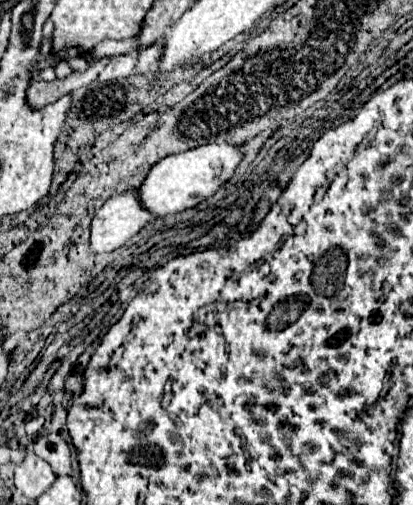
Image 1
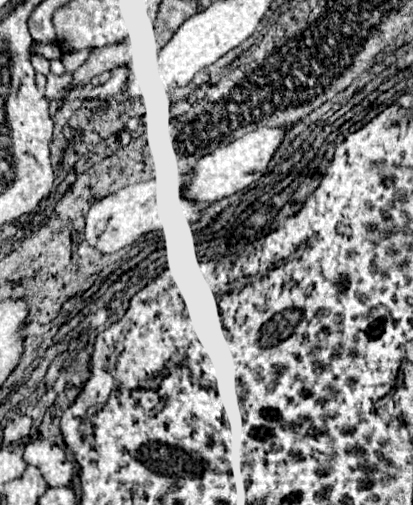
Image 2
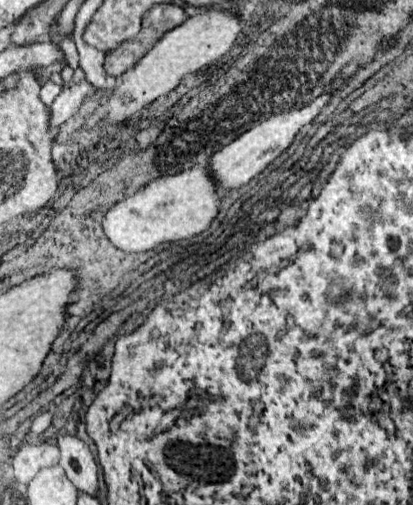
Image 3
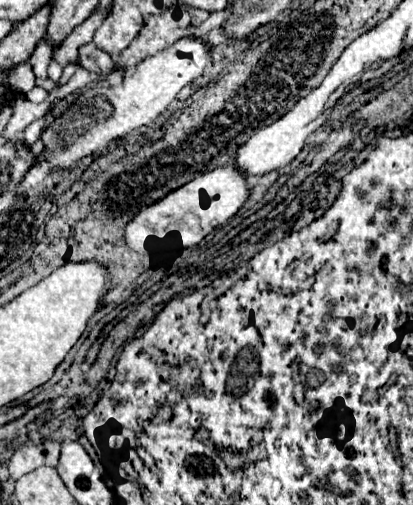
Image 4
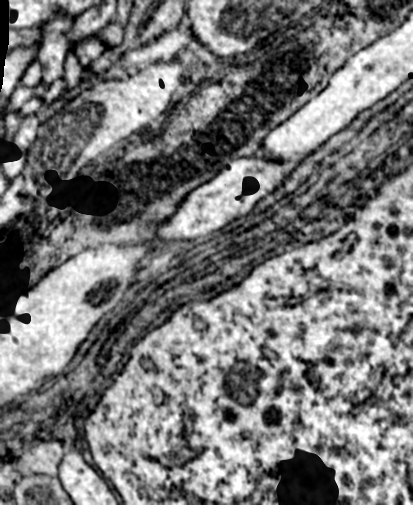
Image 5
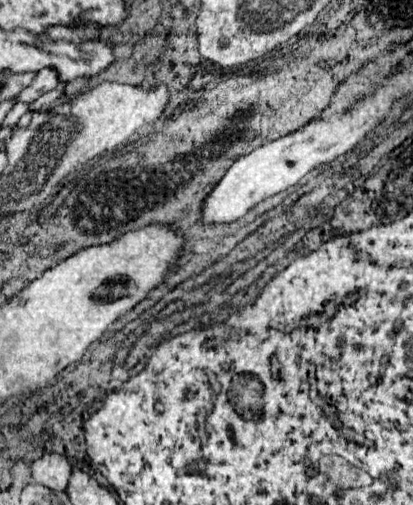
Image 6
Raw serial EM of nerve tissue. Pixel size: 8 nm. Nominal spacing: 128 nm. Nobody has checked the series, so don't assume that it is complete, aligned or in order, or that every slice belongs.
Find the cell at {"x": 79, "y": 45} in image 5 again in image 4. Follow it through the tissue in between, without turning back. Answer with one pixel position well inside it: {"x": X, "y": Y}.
{"x": 95, "y": 61}

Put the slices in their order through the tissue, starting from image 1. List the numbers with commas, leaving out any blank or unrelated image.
1, 2, 3, 4, 5, 6

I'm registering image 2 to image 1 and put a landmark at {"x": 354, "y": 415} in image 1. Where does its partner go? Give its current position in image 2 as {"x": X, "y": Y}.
{"x": 368, "y": 413}

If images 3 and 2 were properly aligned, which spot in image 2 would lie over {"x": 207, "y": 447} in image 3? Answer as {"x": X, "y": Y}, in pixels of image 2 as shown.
{"x": 196, "y": 449}

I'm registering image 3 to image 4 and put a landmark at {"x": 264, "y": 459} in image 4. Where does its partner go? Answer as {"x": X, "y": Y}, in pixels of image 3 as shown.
{"x": 280, "y": 452}

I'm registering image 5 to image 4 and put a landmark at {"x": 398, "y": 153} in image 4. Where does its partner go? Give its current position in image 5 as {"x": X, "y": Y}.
{"x": 402, "y": 165}

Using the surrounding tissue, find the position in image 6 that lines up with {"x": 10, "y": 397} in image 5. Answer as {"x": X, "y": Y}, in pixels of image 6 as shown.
{"x": 10, "y": 401}

